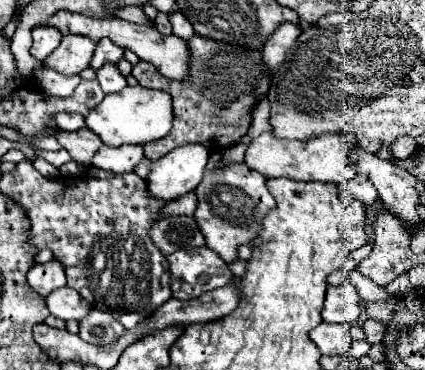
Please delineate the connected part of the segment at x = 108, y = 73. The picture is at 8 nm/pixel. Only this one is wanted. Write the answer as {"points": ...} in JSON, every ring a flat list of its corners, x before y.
{"points":[[106,64,106,68,98,72,98,82,106,94,120,92,126,86,126,78,120,74,120,70,114,64]]}

